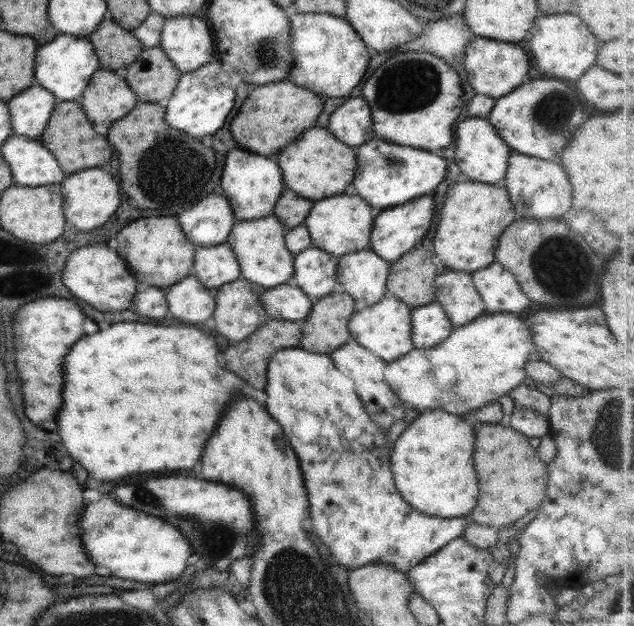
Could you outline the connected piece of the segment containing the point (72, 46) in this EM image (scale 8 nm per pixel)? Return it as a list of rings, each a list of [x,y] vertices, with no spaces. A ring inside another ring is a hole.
[[[59,33],[54,40],[39,45],[35,50],[36,62],[33,66],[34,84],[40,85],[59,101],[73,101],[80,98],[90,75],[98,68],[99,62],[93,45],[84,37],[74,37]]]

